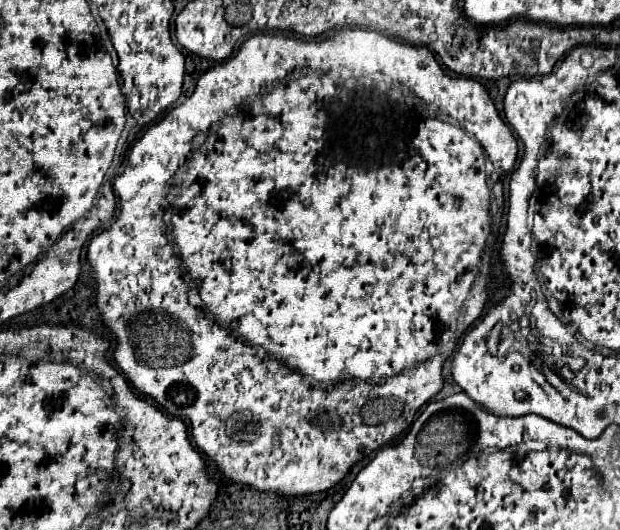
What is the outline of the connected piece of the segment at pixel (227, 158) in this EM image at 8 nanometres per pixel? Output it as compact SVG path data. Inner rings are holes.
M348 28L348 30L338 30L334 36L330 36L330 38L326 38L326 40L320 40L320 42L318 42L318 40L308 40L308 42L306 42L306 40L290 38L290 36L282 34L282 32L280 32L280 34L262 34L262 38L258 38L258 36L254 36L254 38L248 36L248 40L240 46L240 50L236 52L236 56L232 56L230 60L226 60L226 62L222 62L222 64L210 68L206 74L202 74L202 76L198 78L198 82L196 82L196 90L192 92L192 96L190 96L184 104L172 108L162 120L158 120L156 124L152 124L152 126L136 140L136 144L132 146L130 154L128 154L128 164L126 164L124 172L122 172L122 174L116 178L116 182L114 182L114 194L118 194L118 200L120 200L120 214L118 214L118 218L116 218L106 230L102 230L100 234L96 234L96 236L92 238L92 242L90 242L90 246L88 246L88 262L90 262L90 266L94 268L96 282L98 282L98 308L100 308L100 312L102 312L102 318L104 318L108 330L110 330L112 336L116 338L116 348L114 348L114 360L116 360L116 364L118 364L120 370L130 378L130 382L134 384L134 388L136 388L138 392L142 392L142 394L154 398L154 400L160 404L160 408L162 408L164 412L168 412L170 416L184 418L184 420L190 422L190 426L192 426L192 438L194 438L196 446L198 446L212 462L216 462L216 464L220 466L220 470L224 472L226 478L230 478L230 480L234 480L234 482L242 482L242 484L252 484L252 486L256 486L256 488L262 488L262 492L308 494L308 492L320 492L320 490L332 488L336 482L340 482L340 480L346 476L346 472L348 472L356 462L360 462L364 456L368 456L370 452L378 450L380 446L384 446L386 442L390 442L390 440L394 440L398 434L402 434L402 432L412 424L414 414L418 412L418 408L420 408L422 404L426 404L432 396L436 396L436 394L440 392L440 388L442 388L442 362L444 362L444 354L438 354L438 356L432 358L432 360L428 360L428 358L436 354L436 344L440 342L440 336L442 336L446 324L450 324L450 322L454 324L456 318L458 318L458 314L460 314L456 334L462 334L462 332L480 316L480 312L482 312L482 308L484 308L484 302L488 300L490 291L507 285L506 280L500 279L500 276L495 281L492 279L491 265L489 263L483 263L480 268L480 273L478 274L480 256L482 256L482 250L484 250L484 246L486 246L486 238L488 238L488 232L490 232L490 212L488 212L488 206L490 206L490 188L488 188L488 184L486 184L486 174L484 174L484 152L488 154L490 162L492 162L496 168L500 168L502 172L508 172L508 170L512 170L512 166L514 166L514 162L516 162L518 144L516 144L516 138L512 136L510 128L508 128L508 126L502 122L502 118L498 116L498 112L496 112L496 108L494 108L494 104L492 104L488 92L484 90L484 86L482 86L480 82L476 82L476 80L468 80L468 78L462 78L462 76L448 76L448 74L444 74L442 68L440 68L440 64L436 62L434 54L432 54L426 46L400 44L400 42L394 42L394 40L386 38L386 36L380 34L380 32L362 30L362 28L356 28L356 32L350 30L350 28ZM188 158L190 158L190 162L188 162L186 170L180 174L180 180L176 182L176 188L180 190L180 196L176 198L176 206L178 206L180 210L174 208L174 216L172 216L172 224L174 224L174 226L172 226L172 236L176 238L178 254L180 254L180 258L182 258L186 270L190 272L190 276L186 276L186 270L184 270L180 258L178 258L178 256L174 254L174 250L172 250L172 244L170 244L168 234L166 234L166 232L168 232L168 226L166 226L166 222L164 222L164 210L168 208L168 200L166 200L168 190L170 190L172 184L174 184L174 174L176 174L176 170L178 170L178 168L182 166L182 162L186 162ZM192 284L194 284L194 288L196 288L196 292L198 292L198 296L200 296L200 300L202 300L200 306L194 306L192 300L190 300L190 286L192 286ZM240 338L250 340L252 344L262 346L262 348L264 348L270 356L274 356L278 362L276 362L274 358L260 358L258 352L256 352L256 348L250 346L248 342L242 342ZM238 410L240 410L240 432L230 432L230 434L226 436L226 422L228 422L228 418L230 418L232 414L236 414Z

